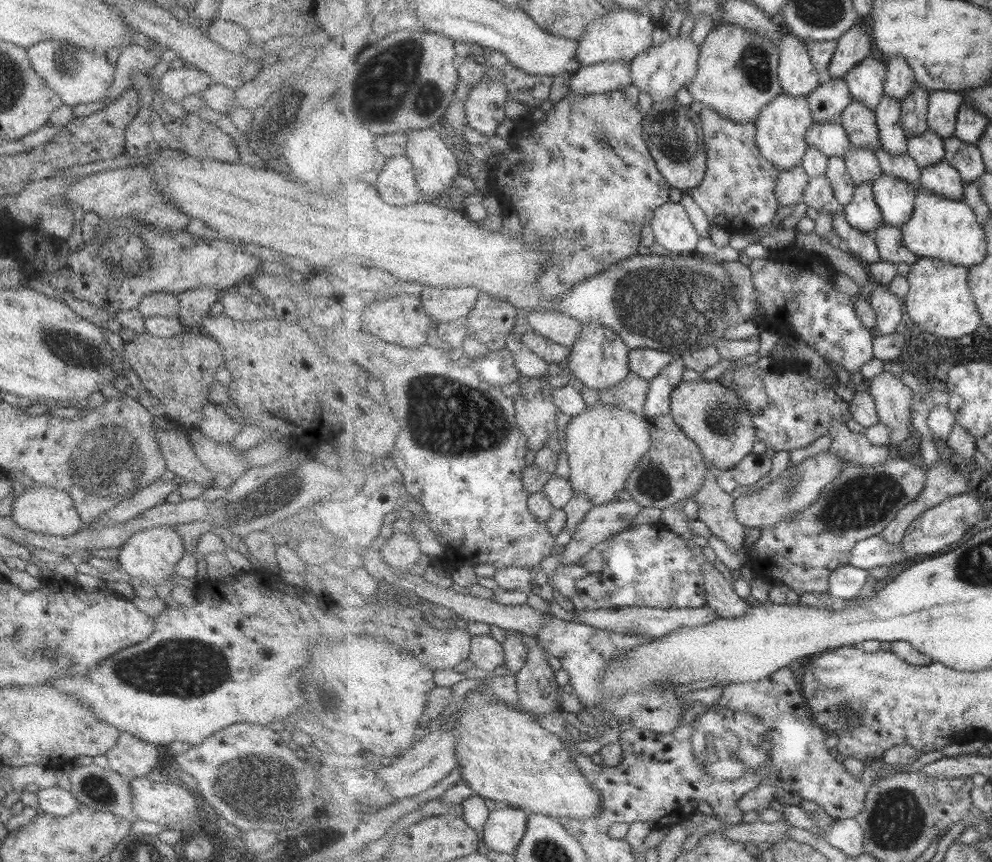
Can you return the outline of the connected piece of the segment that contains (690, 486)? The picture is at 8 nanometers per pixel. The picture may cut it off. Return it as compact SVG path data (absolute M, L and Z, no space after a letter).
M672 415L653 416L649 422L654 444L630 474L624 490L643 508L652 506L664 510L691 496L695 498L706 481L709 465L700 446L685 434Z

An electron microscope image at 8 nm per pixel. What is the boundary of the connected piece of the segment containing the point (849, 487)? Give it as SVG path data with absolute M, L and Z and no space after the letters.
M901 457L890 458L878 465L858 465L844 461L841 474L821 491L821 496L807 510L779 524L765 528L761 526L761 536L753 545L757 547L757 556L747 557L749 569L759 572L765 581L775 580L785 584L791 593L799 596L803 593L827 594L831 588L830 574L849 565L857 543L881 535L898 518L899 512L923 492L926 482L926 470Z

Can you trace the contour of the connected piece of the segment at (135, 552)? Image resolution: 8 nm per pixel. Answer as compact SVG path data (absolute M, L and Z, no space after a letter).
M155 526L143 528L139 532L133 532L125 540L125 544L119 548L116 561L121 565L120 569L137 578L142 585L152 586L172 581L175 575L175 564L183 557L184 547L179 534L171 526Z

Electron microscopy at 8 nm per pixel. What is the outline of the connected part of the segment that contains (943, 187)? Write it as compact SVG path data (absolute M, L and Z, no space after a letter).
M946 158L934 166L923 168L920 184L936 195L964 200L964 186L966 183L962 180L962 175L951 166Z

